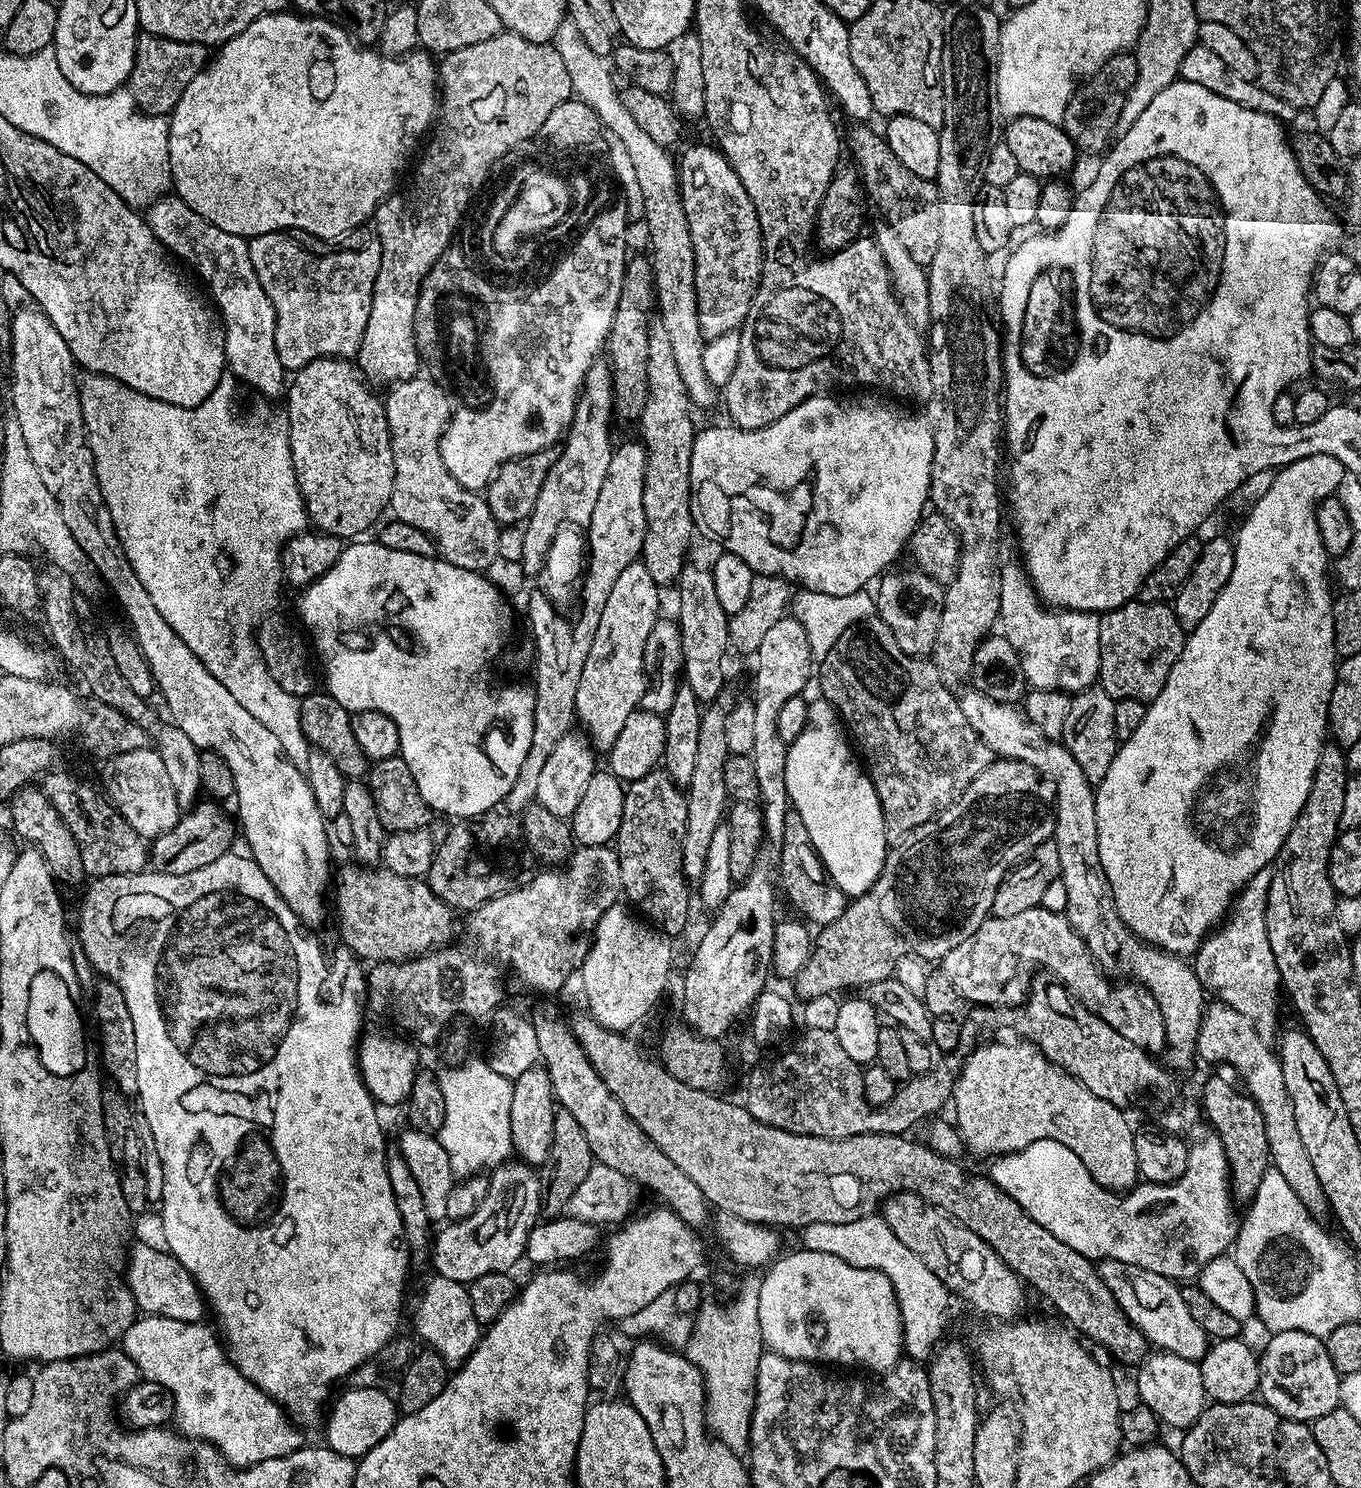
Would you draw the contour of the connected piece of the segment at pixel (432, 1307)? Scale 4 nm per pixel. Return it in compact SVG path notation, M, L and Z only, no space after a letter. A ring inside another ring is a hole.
M435 1274L424 1284L420 1297L416 1300L416 1309L412 1312L412 1324L416 1332L425 1340L427 1347L440 1355L450 1366L465 1364L478 1346L482 1335L482 1325L470 1306L470 1294L467 1287L450 1278Z

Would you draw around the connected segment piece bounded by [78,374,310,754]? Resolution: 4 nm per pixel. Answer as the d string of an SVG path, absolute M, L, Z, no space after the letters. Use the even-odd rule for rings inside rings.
M88 374L79 381L80 397L83 399L84 413L87 413L87 425L94 433L95 457L92 462L96 466L96 481L100 483L102 498L110 510L110 518L116 527L116 533L120 539L122 550L126 558L130 558L130 566L134 566L134 574L142 581L142 586L146 586L146 594L150 594L150 602L158 606L158 614L166 618L166 622L190 646L190 650L234 694L234 699L243 706L245 710L250 710L278 742L282 742L285 752L289 754L301 754L309 751L308 739L304 736L302 722L300 721L300 700L291 696L270 674L266 666L264 656L260 652L258 643L258 621L265 614L273 611L276 600L276 591L282 585L282 553L285 544L291 536L297 535L296 528L296 508L298 512L298 493L300 487L296 481L296 472L292 469L292 453L288 451L288 434L283 427L280 428L272 420L263 420L260 416L252 416L246 421L232 420L228 411L232 408L232 399L236 396L237 381L231 375L225 374L216 387L213 398L202 402L193 408L183 408L174 406L170 402L155 400L146 394L134 390L130 386L115 380L112 376L101 376L99 374Z

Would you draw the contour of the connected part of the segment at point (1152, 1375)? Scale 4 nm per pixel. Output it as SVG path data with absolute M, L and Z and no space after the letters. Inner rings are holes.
M1153 1351L1144 1359L1143 1364L1135 1369L1136 1392L1139 1403L1144 1404L1161 1422L1161 1425L1186 1430L1204 1412L1206 1397L1202 1386L1202 1370L1197 1361L1190 1358L1178 1358L1178 1354Z

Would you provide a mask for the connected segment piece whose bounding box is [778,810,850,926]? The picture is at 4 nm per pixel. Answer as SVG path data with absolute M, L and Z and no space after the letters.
M790 810L786 814L778 865L778 880L782 885L783 895L785 892L792 899L793 906L804 911L803 919L805 921L811 922L813 925L816 923L816 926L823 926L842 918L844 909L850 903L849 897L845 896L844 891L826 878L824 864L810 842L806 822L802 822L802 818L795 810Z

